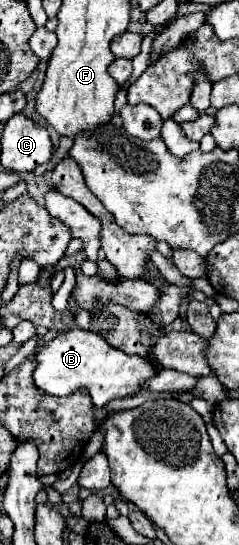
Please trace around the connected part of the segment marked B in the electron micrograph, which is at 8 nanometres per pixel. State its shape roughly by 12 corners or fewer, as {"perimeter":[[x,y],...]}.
{"perimeter":[[78,326],[38,346],[50,396],[86,390],[96,408],[156,374]]}

